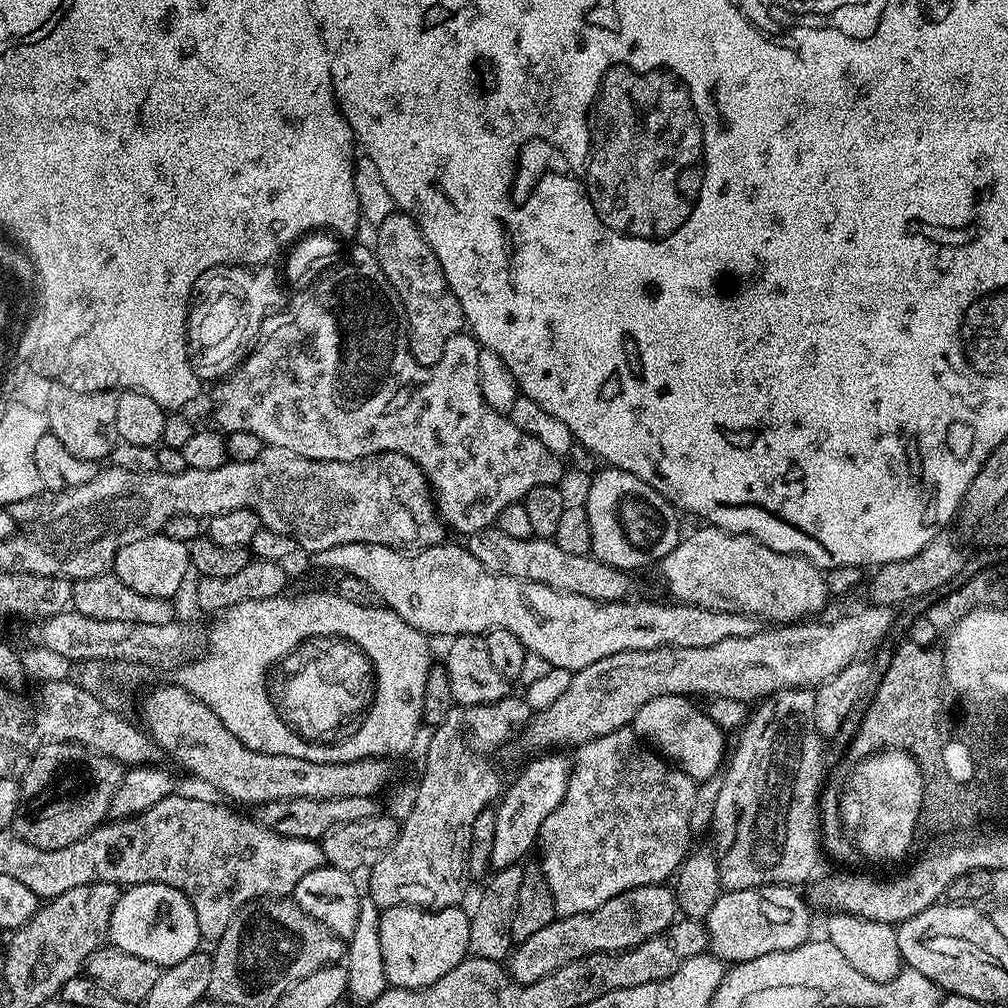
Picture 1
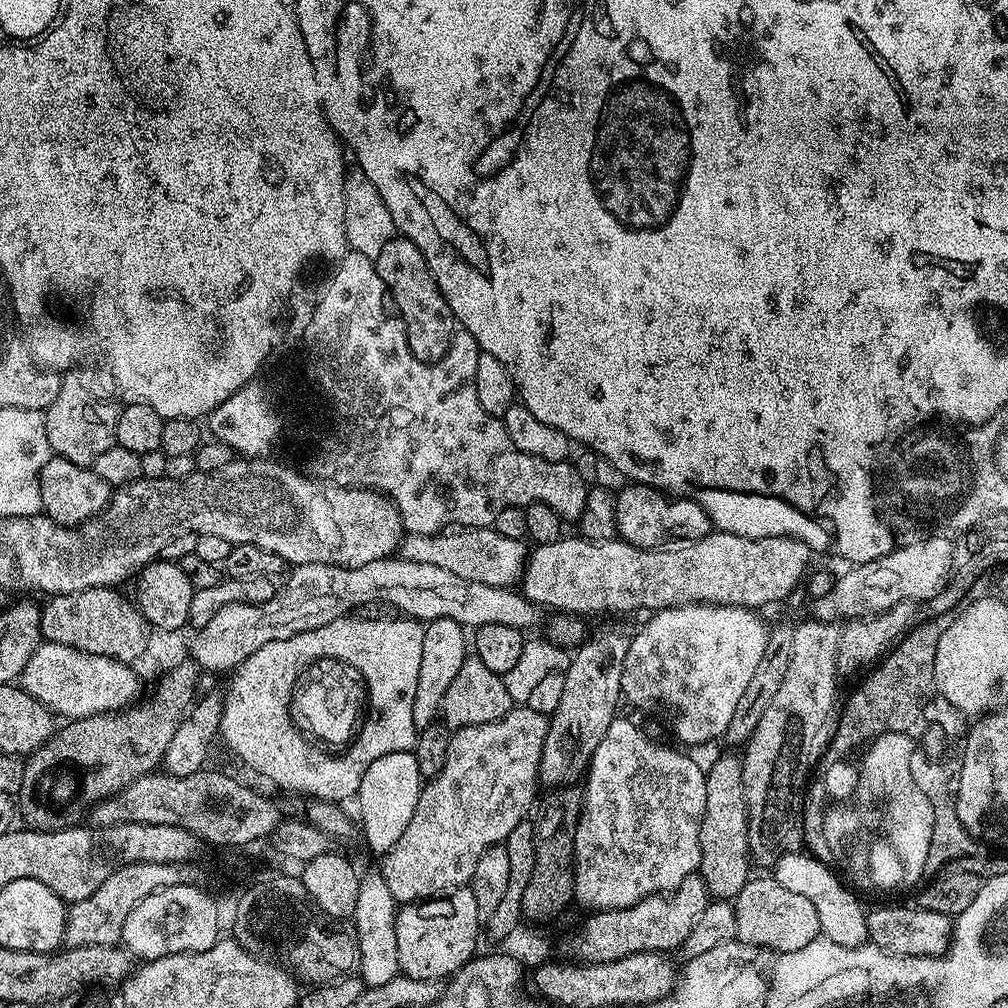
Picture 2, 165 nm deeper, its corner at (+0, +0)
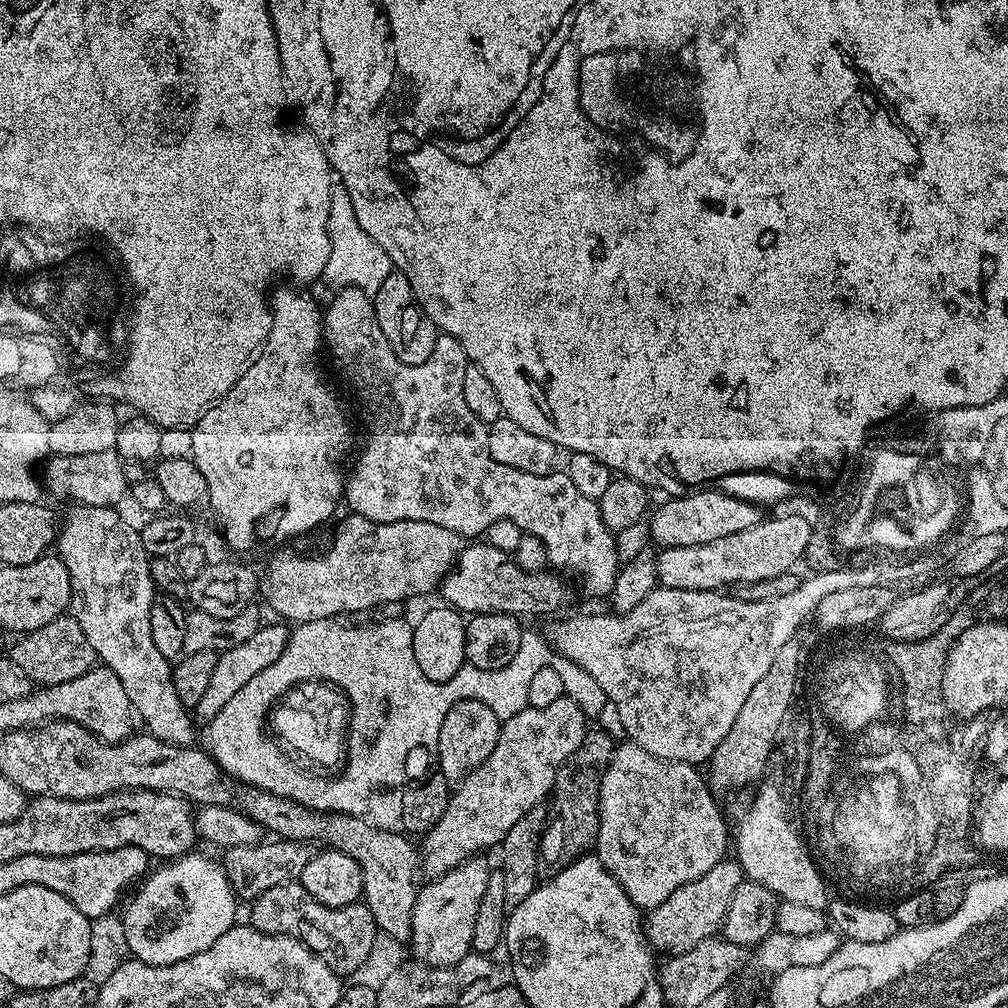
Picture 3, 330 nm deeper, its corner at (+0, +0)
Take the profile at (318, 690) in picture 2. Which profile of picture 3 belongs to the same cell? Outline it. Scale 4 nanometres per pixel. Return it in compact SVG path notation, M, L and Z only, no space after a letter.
M301 680L286 695L281 696L273 707L270 728L281 745L289 744L306 759L316 764L339 765L346 752L349 717L349 703L339 688L325 684L322 680Z

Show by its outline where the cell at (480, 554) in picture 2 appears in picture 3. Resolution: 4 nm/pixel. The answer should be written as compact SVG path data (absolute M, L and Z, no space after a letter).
M348 514L348 517L336 528L336 533L332 536L332 545L325 552L320 552L317 556L299 556L296 552L280 552L268 564L268 569L262 572L262 579L258 584L258 592L264 600L277 612L279 619L284 622L291 622L293 625L305 624L311 620L331 620L333 618L344 618L347 612L368 612L379 610L386 602L408 602L411 596L424 596L428 591L435 589L437 585L447 576L448 571L455 564L460 556L460 551L466 546L465 541L454 530L446 530L446 526L434 526L434 522L386 522L379 524L373 520L368 520L365 516Z

